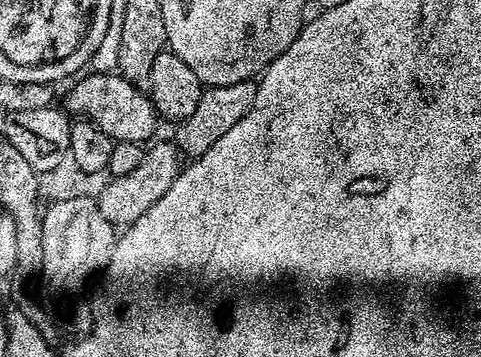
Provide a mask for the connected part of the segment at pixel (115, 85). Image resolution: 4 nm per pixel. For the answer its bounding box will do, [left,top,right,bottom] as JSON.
[58,71,150,139]

